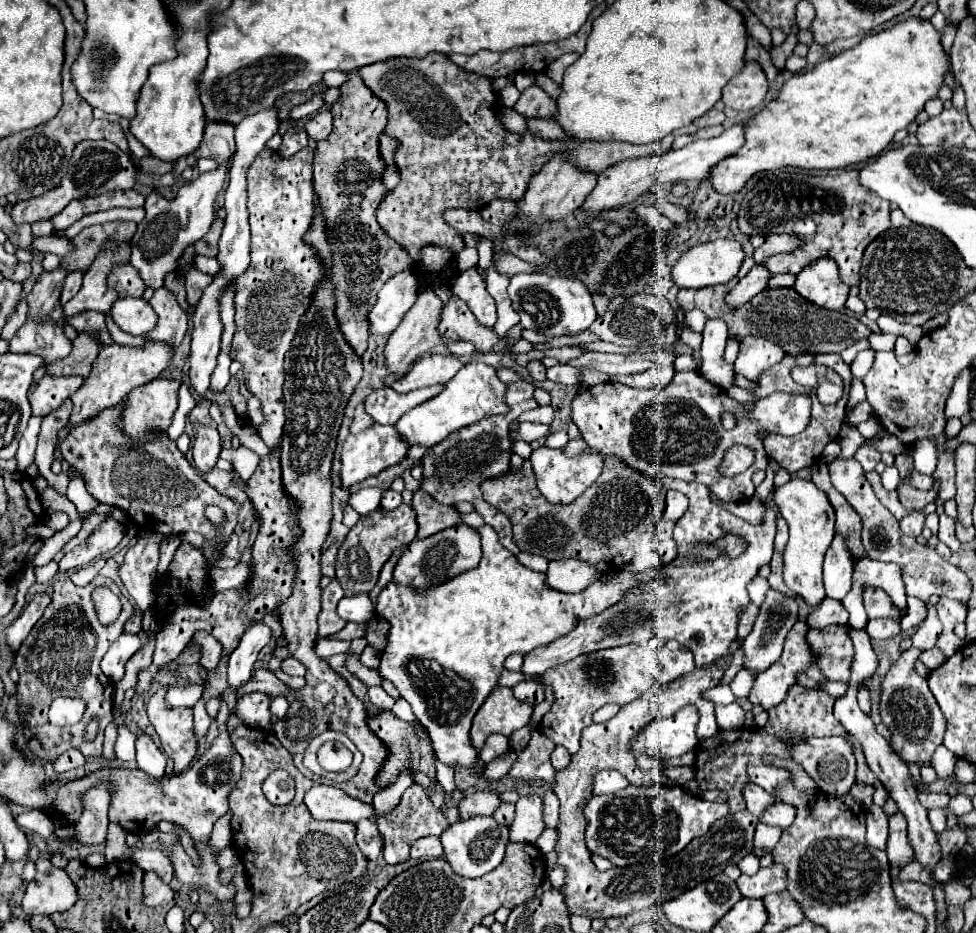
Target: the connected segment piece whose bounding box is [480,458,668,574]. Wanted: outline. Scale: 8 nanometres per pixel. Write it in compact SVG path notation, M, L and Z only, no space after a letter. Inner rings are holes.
M608 458L600 478L580 498L576 498L576 502L566 506L550 504L536 490L529 459L525 460L520 470L508 470L500 476L484 480L480 490L488 502L506 512L512 522L514 542L522 552L542 554L548 560L578 558L590 562L600 574L616 574L620 566L634 558L634 538L662 518L664 498L668 492L668 488L658 480L654 482L644 478L640 472L628 468L616 458Z

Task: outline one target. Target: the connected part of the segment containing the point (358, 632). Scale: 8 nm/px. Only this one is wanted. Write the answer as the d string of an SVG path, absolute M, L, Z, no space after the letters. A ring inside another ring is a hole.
M348 622L346 628L342 628L334 638L338 640L354 640L366 636L366 622Z

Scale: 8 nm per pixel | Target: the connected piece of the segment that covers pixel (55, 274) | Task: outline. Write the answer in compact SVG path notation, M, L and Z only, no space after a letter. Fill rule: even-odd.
M58 266L52 272L42 272L32 288L32 292L26 296L26 302L30 306L28 318L38 320L42 316L52 316L54 320L64 318L64 310L60 304L60 294L66 278L66 268Z

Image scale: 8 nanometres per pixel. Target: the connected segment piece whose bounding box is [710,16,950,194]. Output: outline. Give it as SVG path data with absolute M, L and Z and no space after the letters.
M912 16L908 18L906 22L898 22L894 24L892 28L886 28L874 34L874 36L866 36L860 40L860 44L856 44L854 48L850 50L844 50L840 52L838 56L834 56L832 60L826 60L826 62L820 62L816 68L804 72L804 74L796 74L792 76L780 90L780 94L760 112L756 114L754 118L750 118L748 122L748 130L746 130L746 144L734 154L734 158L728 158L728 162L722 162L720 166L716 166L716 174L712 174L712 184L716 186L716 190L720 190L722 194L730 194L730 192L738 192L748 178L752 178L756 172L762 172L762 170L778 170L782 166L794 166L794 168L806 168L806 170L826 170L826 168L842 168L842 166L848 166L848 164L860 164L860 162L866 162L874 156L878 156L894 138L894 134L898 130L904 130L922 110L924 110L924 104L932 98L938 98L938 90L944 86L944 78L946 74L950 72L950 56L944 52L942 48L942 34L932 26L932 22L918 22L920 18Z

